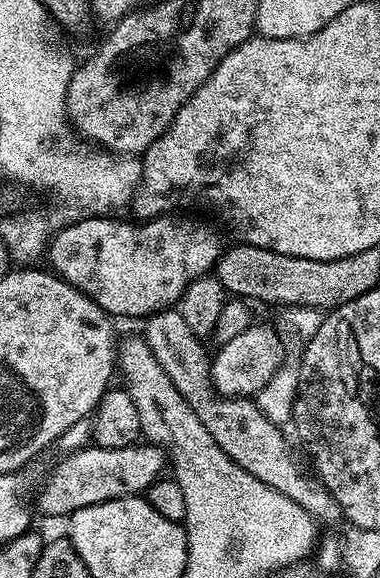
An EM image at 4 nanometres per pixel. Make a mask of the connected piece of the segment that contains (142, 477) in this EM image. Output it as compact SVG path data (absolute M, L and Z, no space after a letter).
M137 442L121 448L98 448L89 446L79 448L77 452L69 452L59 457L56 469L44 480L36 500L34 496L34 508L37 513L44 516L61 516L67 518L74 510L82 510L82 506L94 506L102 502L110 502L127 496L139 496L147 493L149 486L155 480L161 479L163 468L166 468L166 453L163 448L151 442Z

